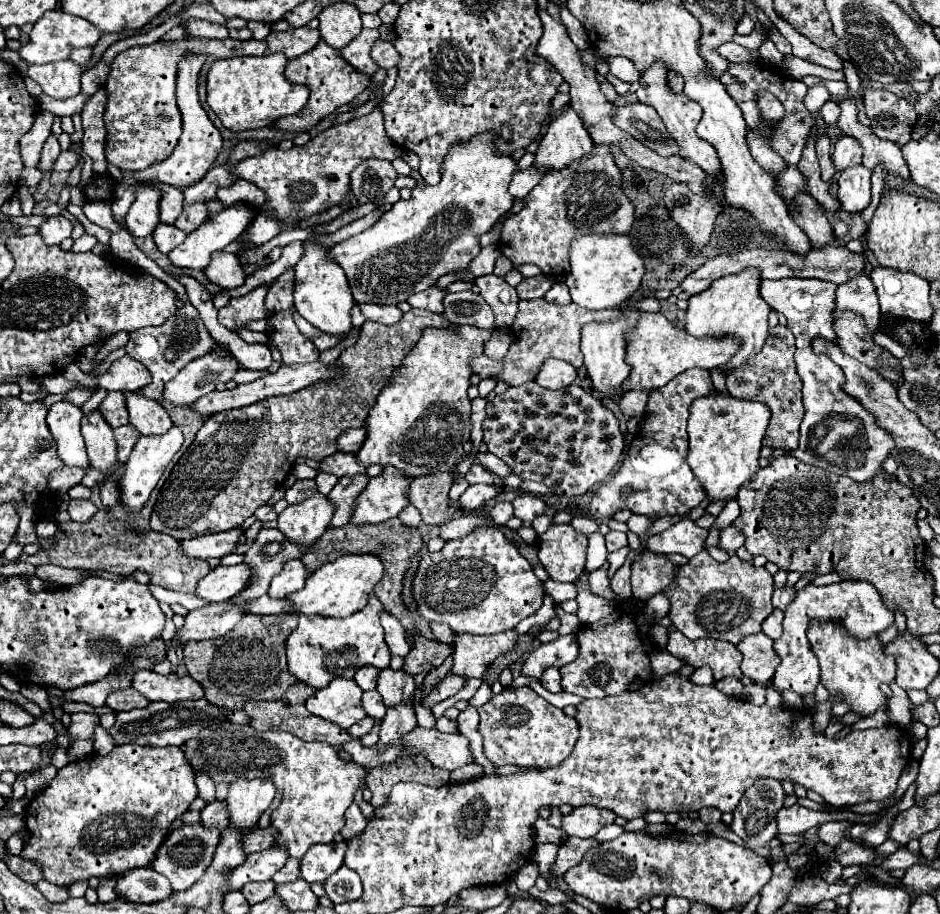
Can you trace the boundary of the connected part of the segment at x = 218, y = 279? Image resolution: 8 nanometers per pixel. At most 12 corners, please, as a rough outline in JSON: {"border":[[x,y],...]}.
{"border":[[212,255],[204,269],[210,283],[222,289],[244,285],[236,255]]}

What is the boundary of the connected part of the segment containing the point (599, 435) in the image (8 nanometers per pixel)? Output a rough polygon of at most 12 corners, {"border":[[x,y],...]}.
{"border":[[578,385],[488,401],[488,451],[522,481],[584,495],[624,451]]}

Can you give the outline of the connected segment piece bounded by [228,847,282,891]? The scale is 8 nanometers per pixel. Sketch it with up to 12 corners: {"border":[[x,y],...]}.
{"border":[[280,847],[248,855],[232,871],[228,885],[234,891],[250,881],[272,879],[282,869]]}

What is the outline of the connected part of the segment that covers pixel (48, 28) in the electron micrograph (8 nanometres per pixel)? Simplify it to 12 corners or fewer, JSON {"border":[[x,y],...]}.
{"border":[[60,9],[34,23],[20,57],[30,65],[94,47],[100,31]]}

